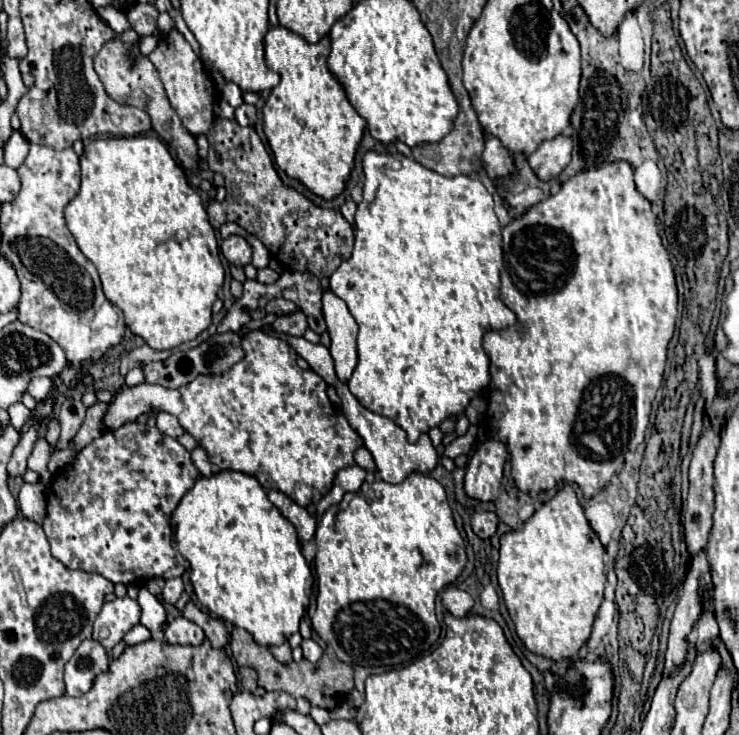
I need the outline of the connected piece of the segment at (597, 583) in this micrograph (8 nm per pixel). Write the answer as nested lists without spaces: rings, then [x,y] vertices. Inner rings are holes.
[[[562,486],[556,496],[544,502],[518,530],[510,530],[500,536],[498,560],[498,584],[506,608],[514,620],[516,632],[528,650],[544,654],[552,660],[576,654],[582,648],[592,630],[594,616],[604,600],[604,546],[596,532],[590,528],[576,492],[570,486]]]

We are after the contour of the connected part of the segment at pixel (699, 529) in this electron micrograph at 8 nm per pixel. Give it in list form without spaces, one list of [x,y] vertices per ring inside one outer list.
[[[706,426],[698,438],[698,444],[694,448],[694,456],[690,462],[690,490],[688,490],[688,508],[684,514],[684,536],[686,536],[686,544],[688,544],[688,552],[696,554],[700,548],[706,548],[708,542],[708,534],[712,528],[712,512],[714,512],[714,458],[718,452],[718,430],[714,426]]]

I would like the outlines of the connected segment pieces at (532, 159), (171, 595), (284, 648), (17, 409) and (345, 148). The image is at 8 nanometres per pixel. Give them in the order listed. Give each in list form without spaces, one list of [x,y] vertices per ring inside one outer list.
[[[560,134],[552,140],[544,140],[536,148],[536,152],[528,156],[528,162],[540,180],[552,180],[570,162],[570,152],[572,152],[572,138]]]
[[[170,578],[170,580],[166,580],[166,586],[164,586],[164,590],[162,590],[164,602],[176,604],[176,600],[178,600],[180,594],[182,594],[182,590],[184,590],[182,578]]]
[[[284,642],[284,644],[280,644],[280,646],[272,646],[270,650],[272,650],[272,654],[274,654],[274,658],[276,658],[278,662],[288,664],[288,662],[292,660],[292,650],[290,650],[290,644],[288,644],[288,642]]]
[[[18,402],[18,404],[12,404],[10,408],[8,408],[8,414],[10,414],[10,422],[12,422],[12,426],[14,426],[14,430],[22,430],[22,426],[30,420],[30,410],[22,404],[22,402]]]
[[[276,26],[276,28],[270,28],[268,34],[264,36],[264,52],[266,52],[266,64],[280,74],[280,84],[272,88],[262,110],[264,132],[272,148],[274,160],[290,178],[304,182],[310,192],[322,198],[334,198],[346,186],[346,180],[354,166],[356,148],[366,128],[366,120],[350,104],[340,80],[328,70],[326,60],[330,54],[330,38],[324,36],[320,42],[308,44],[302,36],[294,34],[292,30],[284,26]]]

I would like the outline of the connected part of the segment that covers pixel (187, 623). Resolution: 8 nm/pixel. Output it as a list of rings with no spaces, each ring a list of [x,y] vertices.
[[[178,616],[176,620],[172,620],[166,626],[164,640],[168,644],[190,644],[190,646],[198,646],[204,640],[204,632],[192,620],[186,620],[184,616]]]

